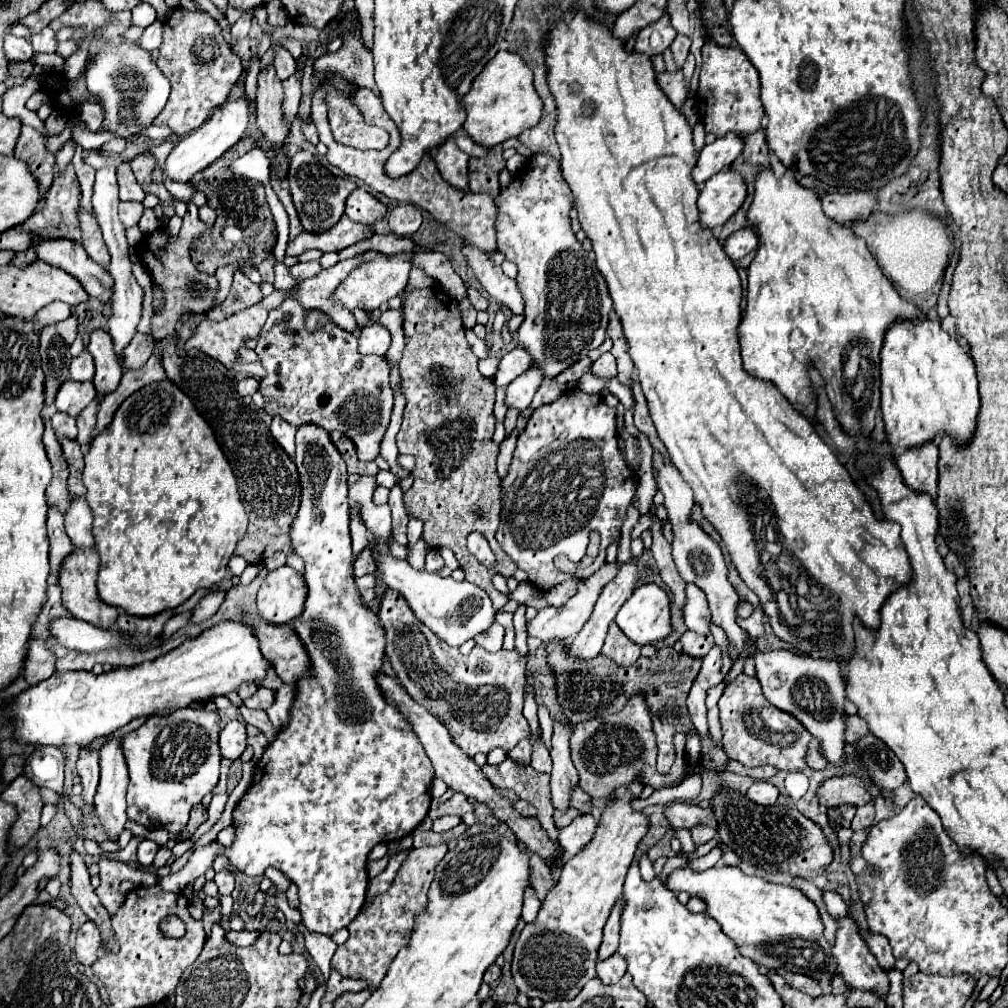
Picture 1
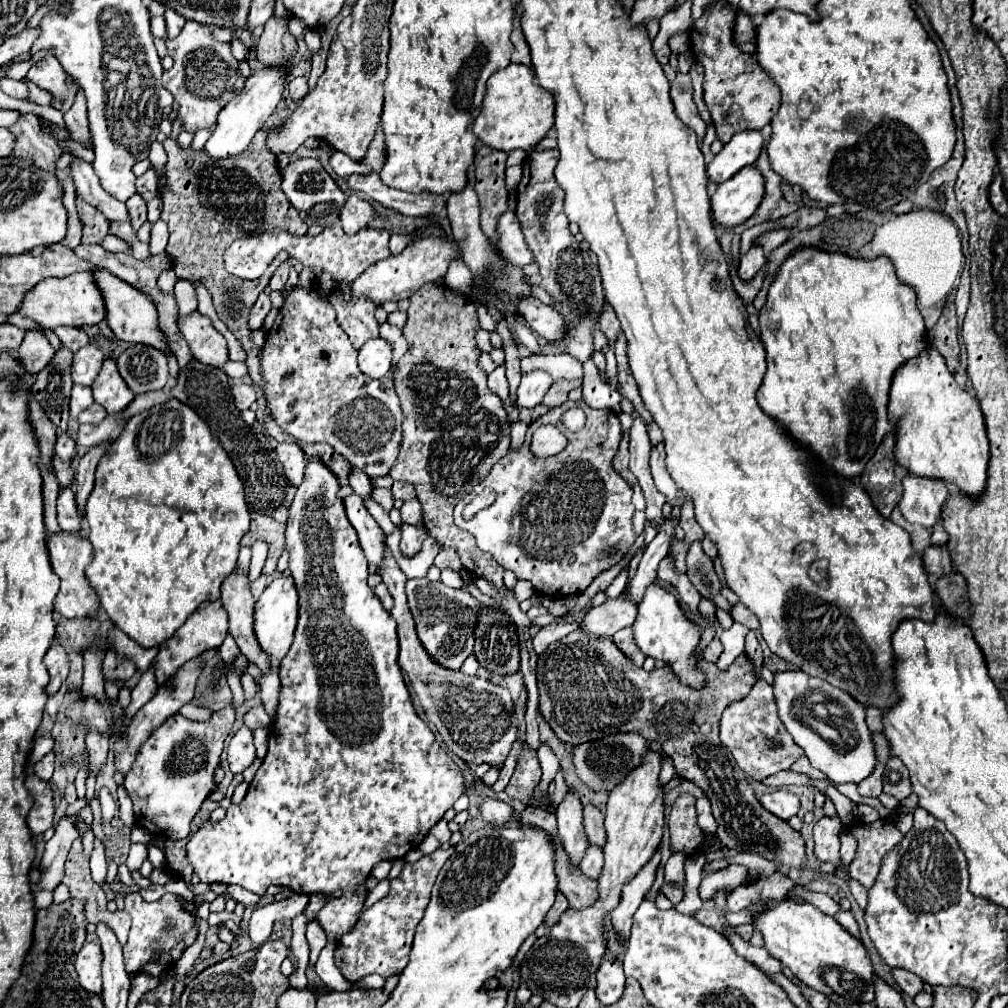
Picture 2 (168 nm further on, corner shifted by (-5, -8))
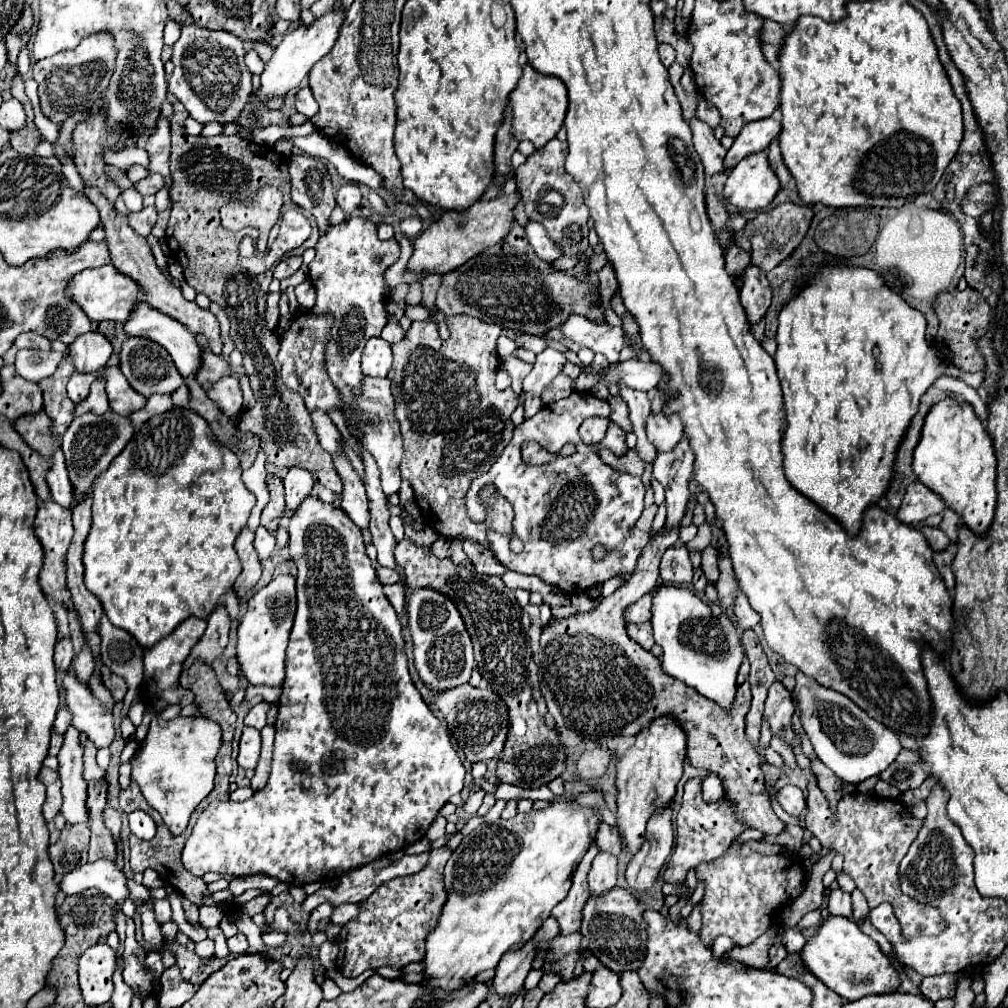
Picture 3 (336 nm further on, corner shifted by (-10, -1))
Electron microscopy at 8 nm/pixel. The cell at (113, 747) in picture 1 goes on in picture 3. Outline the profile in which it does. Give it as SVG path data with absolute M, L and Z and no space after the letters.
M218 606L208 618L208 628L202 640L192 648L184 664L184 670L190 668L190 662L194 662L194 658L202 658L202 662L214 662L228 644L228 632L230 632L230 616L226 608Z

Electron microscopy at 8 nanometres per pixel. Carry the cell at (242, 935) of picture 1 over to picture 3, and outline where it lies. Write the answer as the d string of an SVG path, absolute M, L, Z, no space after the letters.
M208 938L202 940L202 942L196 942L194 954L198 954L200 958L210 958L210 956L214 956L214 942L208 940Z

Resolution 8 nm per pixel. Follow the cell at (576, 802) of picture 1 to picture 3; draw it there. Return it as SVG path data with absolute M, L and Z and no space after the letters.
M602 824L596 834L596 846L600 852L610 852L610 854L618 856L622 852L622 840L620 840L618 828Z

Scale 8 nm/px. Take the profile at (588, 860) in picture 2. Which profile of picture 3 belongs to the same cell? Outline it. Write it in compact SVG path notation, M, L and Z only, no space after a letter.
M598 854L592 862L588 884L592 896L604 896L616 886L616 858L612 854Z

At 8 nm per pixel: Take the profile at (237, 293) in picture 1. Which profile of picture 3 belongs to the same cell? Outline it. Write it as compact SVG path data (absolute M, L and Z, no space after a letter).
M276 292L276 294L268 294L268 304L266 304L266 326L270 328L270 332L276 330L278 320L280 320L278 300L280 300L280 292Z

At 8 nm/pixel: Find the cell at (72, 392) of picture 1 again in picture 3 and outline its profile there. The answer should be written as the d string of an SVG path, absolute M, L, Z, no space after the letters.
M74 372L70 376L70 382L68 382L68 396L72 402L82 402L90 390L90 384L94 382L96 374L80 374L80 372Z

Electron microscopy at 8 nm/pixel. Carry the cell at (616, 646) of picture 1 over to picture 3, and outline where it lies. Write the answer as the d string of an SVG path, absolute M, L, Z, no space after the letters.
M628 624L628 634L632 640L636 640L644 650L650 650L654 646L654 638L652 638L652 624Z

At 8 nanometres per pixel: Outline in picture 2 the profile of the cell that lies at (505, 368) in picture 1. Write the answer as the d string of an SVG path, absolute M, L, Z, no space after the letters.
M567 353L529 355L529 357L521 359L521 371L523 373L531 373L535 369L547 371L555 381L557 379L581 379L583 377L581 363Z

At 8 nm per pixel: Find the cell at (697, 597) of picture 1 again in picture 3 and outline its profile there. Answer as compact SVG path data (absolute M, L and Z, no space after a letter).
M672 544L660 562L660 578L664 584L678 586L678 584L688 584L692 582L692 562L688 556L686 544Z

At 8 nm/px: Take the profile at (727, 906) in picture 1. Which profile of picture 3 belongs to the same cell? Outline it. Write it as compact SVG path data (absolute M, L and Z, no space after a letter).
M830 916L824 920L824 926L820 932L814 934L812 940L806 942L806 946L800 950L802 960L806 968L822 980L828 988L832 988L836 994L840 994L844 1000L854 1002L868 994L886 994L898 990L898 972L878 948L878 944L866 936L856 922L842 918L842 916Z

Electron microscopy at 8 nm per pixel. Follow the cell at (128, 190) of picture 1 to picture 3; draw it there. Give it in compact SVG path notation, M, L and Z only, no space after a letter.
M148 206L148 208L144 208L142 212L136 212L136 214L128 214L128 220L130 220L130 226L134 228L134 232L138 236L144 236L144 238L154 228L156 218L158 216L156 216L156 208L154 206Z

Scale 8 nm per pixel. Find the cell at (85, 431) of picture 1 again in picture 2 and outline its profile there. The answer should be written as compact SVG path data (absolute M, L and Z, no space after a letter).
M93 403L89 409L85 409L77 419L81 421L81 423L91 423L91 425L97 425L97 423L101 423L103 419L107 417L107 411L99 405L99 403Z

